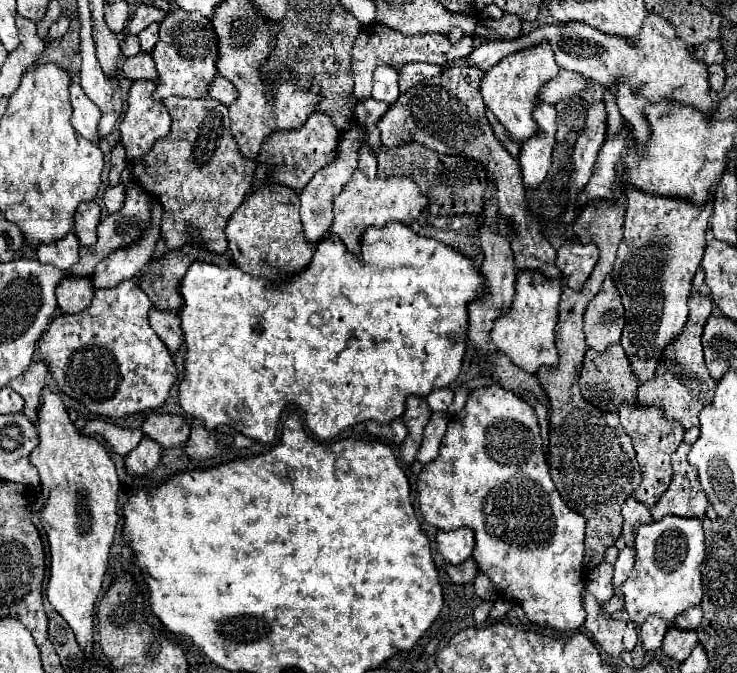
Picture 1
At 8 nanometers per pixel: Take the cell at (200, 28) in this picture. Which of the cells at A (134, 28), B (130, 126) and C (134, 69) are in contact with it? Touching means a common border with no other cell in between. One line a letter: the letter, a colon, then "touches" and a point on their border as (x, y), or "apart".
A: touches (165, 17)
B: touches (153, 93)
C: touches (154, 65)

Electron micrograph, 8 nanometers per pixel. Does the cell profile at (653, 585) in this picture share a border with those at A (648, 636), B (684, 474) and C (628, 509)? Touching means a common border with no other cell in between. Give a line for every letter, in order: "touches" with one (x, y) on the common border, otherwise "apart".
A: touches (655, 616)
B: touches (679, 516)
C: touches (636, 530)

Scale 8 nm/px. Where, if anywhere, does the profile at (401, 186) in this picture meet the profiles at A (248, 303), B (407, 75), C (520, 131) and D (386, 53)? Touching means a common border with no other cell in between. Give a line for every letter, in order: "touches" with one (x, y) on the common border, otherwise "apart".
A: touches (362, 233)
B: apart
C: apart
D: apart

